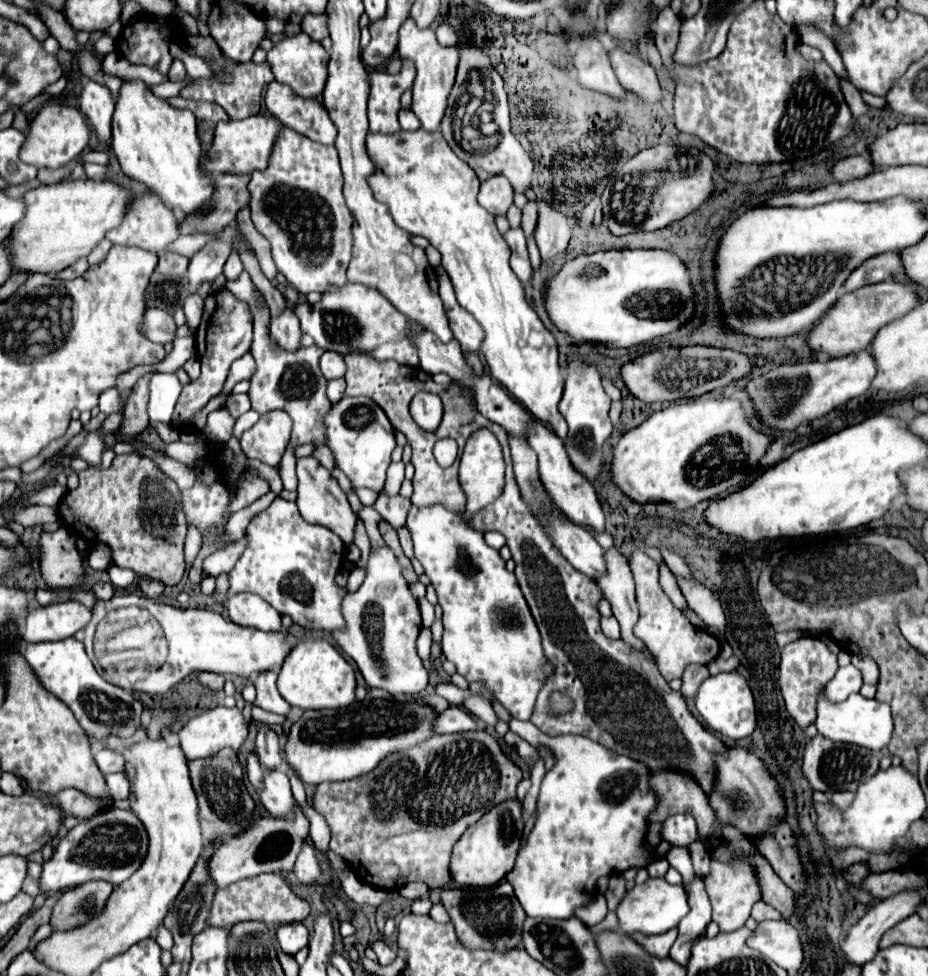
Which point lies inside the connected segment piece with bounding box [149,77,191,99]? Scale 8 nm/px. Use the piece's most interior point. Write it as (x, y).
(169, 89)

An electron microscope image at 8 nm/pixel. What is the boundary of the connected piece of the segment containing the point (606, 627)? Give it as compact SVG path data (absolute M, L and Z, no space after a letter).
M602 617L602 631L610 639L620 639L620 627L616 617Z

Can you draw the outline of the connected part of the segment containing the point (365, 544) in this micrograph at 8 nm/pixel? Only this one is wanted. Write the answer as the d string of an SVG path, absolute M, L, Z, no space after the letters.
M358 518L356 529L355 529L354 544L361 551L361 558L356 563L356 566L366 567L370 555L370 539L367 535L365 526L360 518Z

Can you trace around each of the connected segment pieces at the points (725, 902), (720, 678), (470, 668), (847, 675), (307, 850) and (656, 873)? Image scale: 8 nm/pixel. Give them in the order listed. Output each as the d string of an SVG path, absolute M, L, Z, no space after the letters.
M712 859L710 875L704 877L704 889L712 903L712 921L716 921L720 931L724 931L724 933L740 929L746 923L746 919L750 917L752 905L762 899L760 885L756 881L756 869L748 859L734 859L728 863Z
M718 673L714 677L708 677L696 695L696 709L708 723L708 727L724 737L730 739L742 739L752 735L756 729L756 705L754 695L748 685L748 681L740 673Z
M442 505L412 507L406 525L412 531L414 555L422 563L424 573L428 575L432 587L436 589L438 605L444 611L442 651L446 659L456 665L456 671L468 683L478 681L484 687L488 687L494 693L494 697L510 711L512 717L528 721L536 705L536 697L544 687L544 681L548 681L548 673L552 673L552 663L548 663L544 657L540 631L524 601L524 595L518 587L514 573L506 571L504 559L498 555L496 549L484 543L480 531L470 529L460 515L450 513Z
M848 665L836 671L834 679L824 687L824 693L832 703L838 703L844 701L850 693L860 691L860 687L862 687L862 673L854 665Z
M304 843L304 849L294 865L294 875L302 885L314 885L320 877L320 863L316 859L316 851L312 845Z
M658 859L658 861L654 861L652 865L648 865L648 875L650 875L650 877L664 877L668 869L670 869L668 861L666 861L666 859Z

